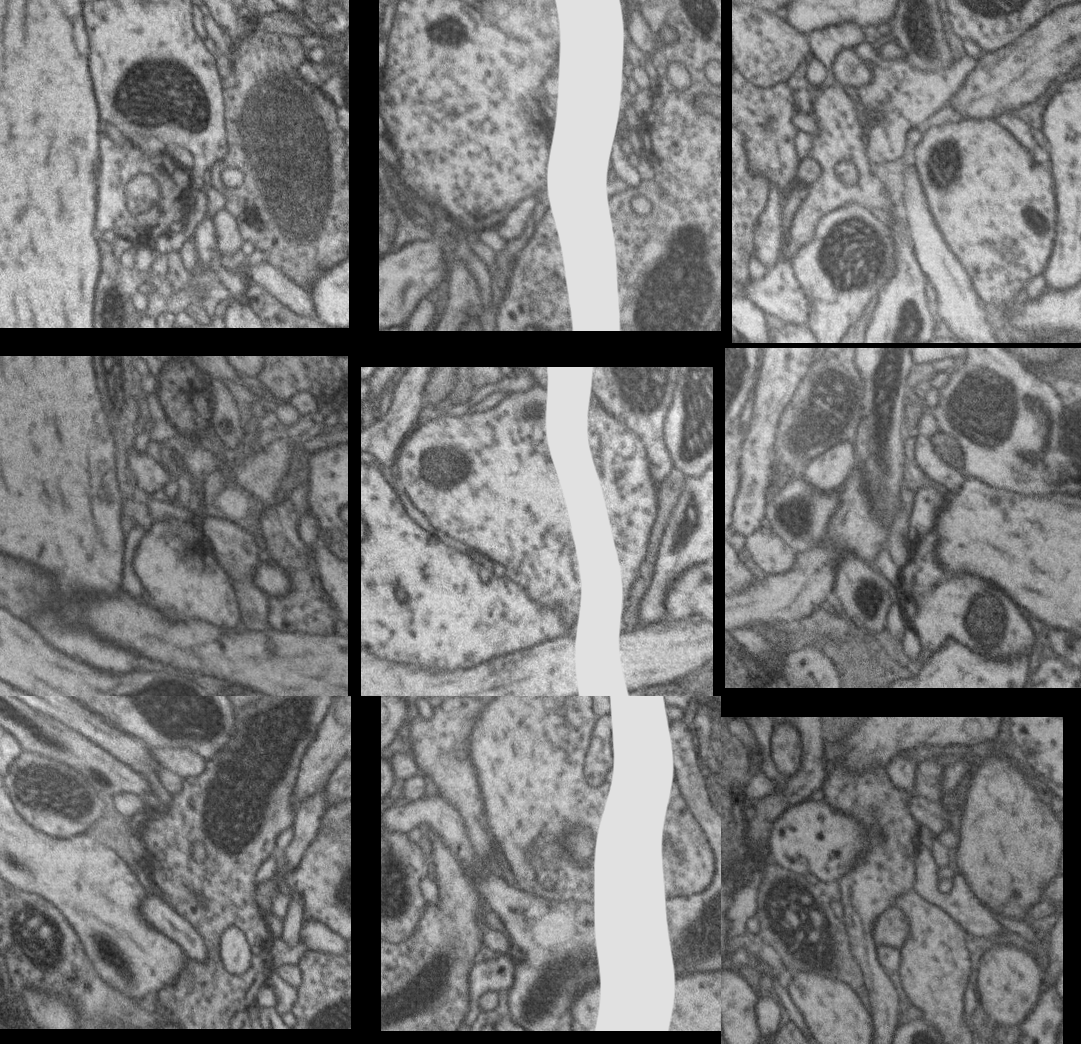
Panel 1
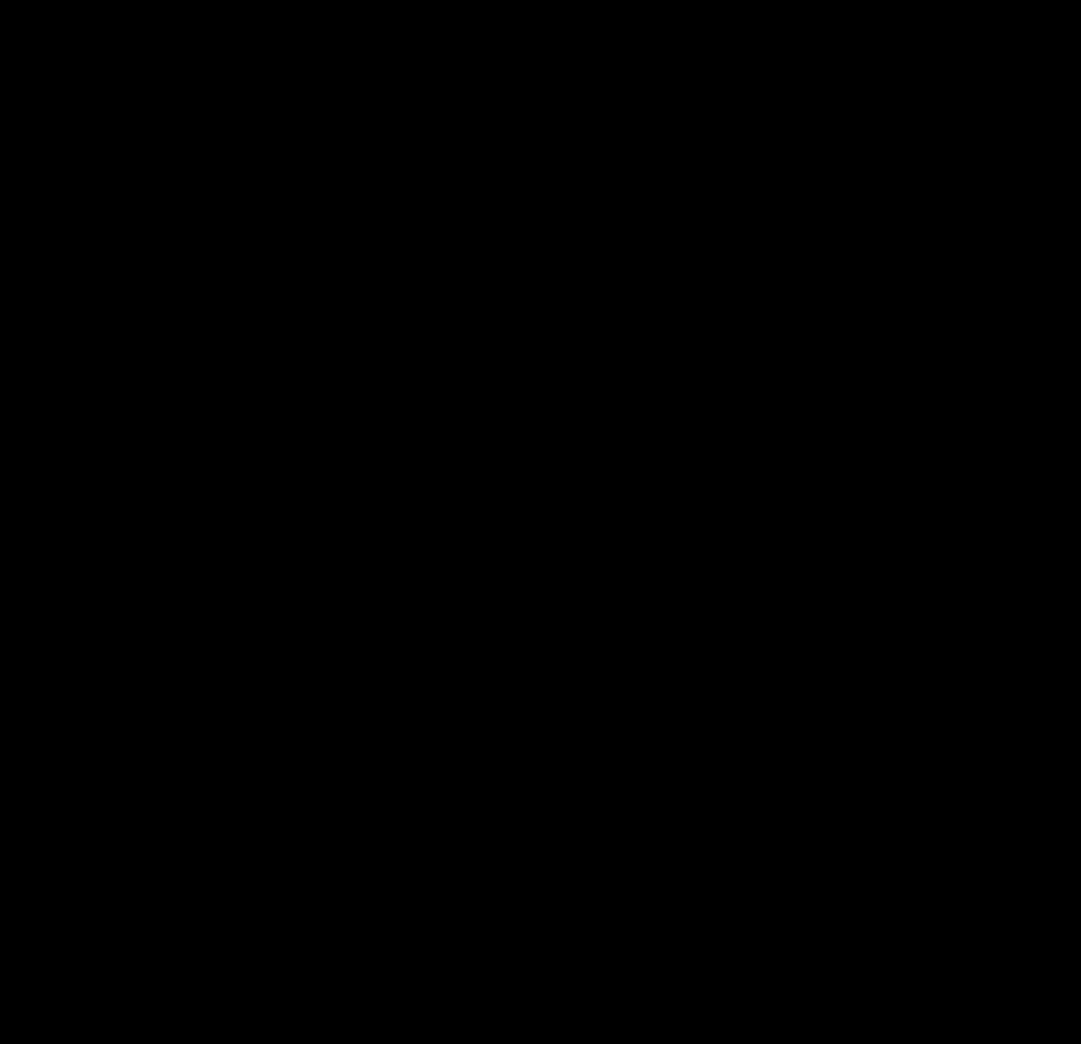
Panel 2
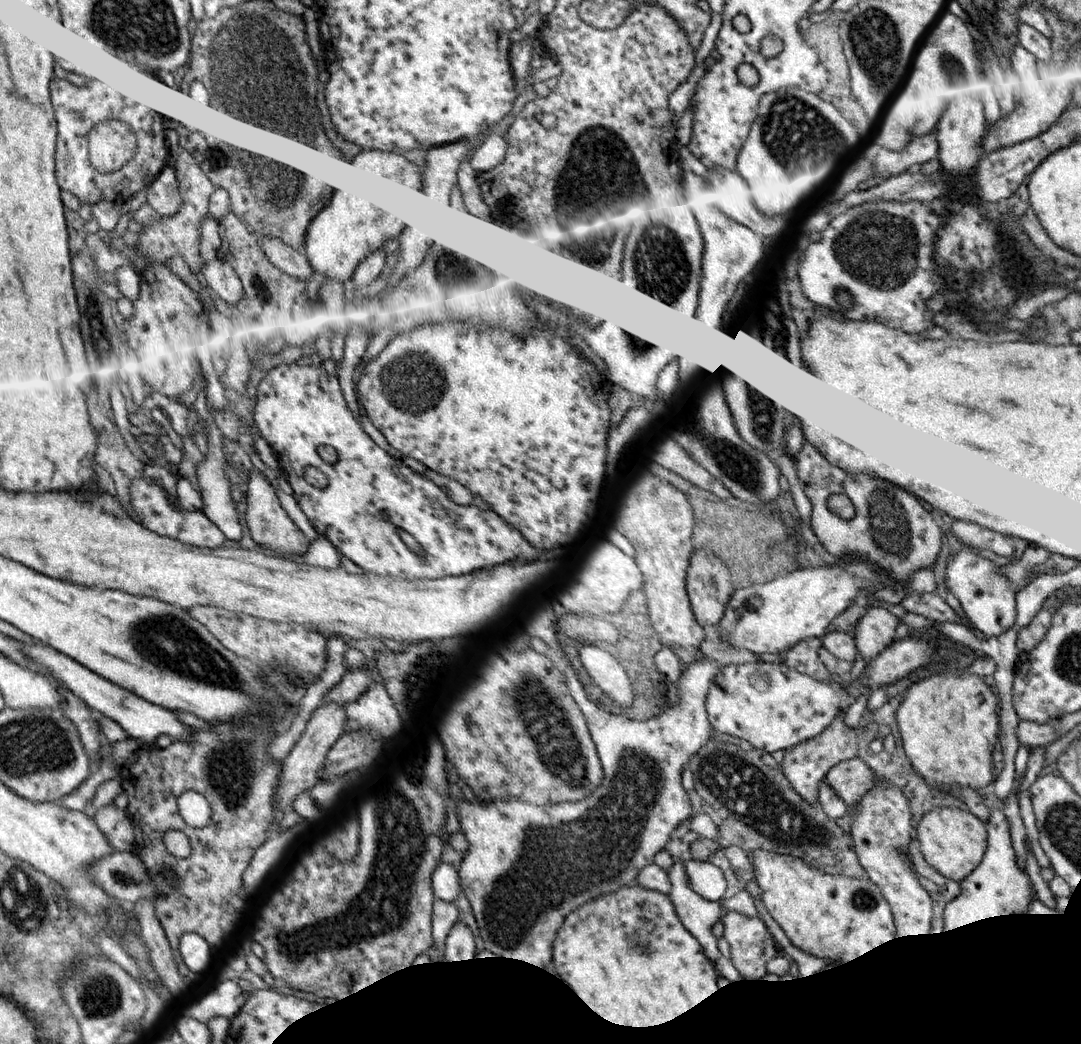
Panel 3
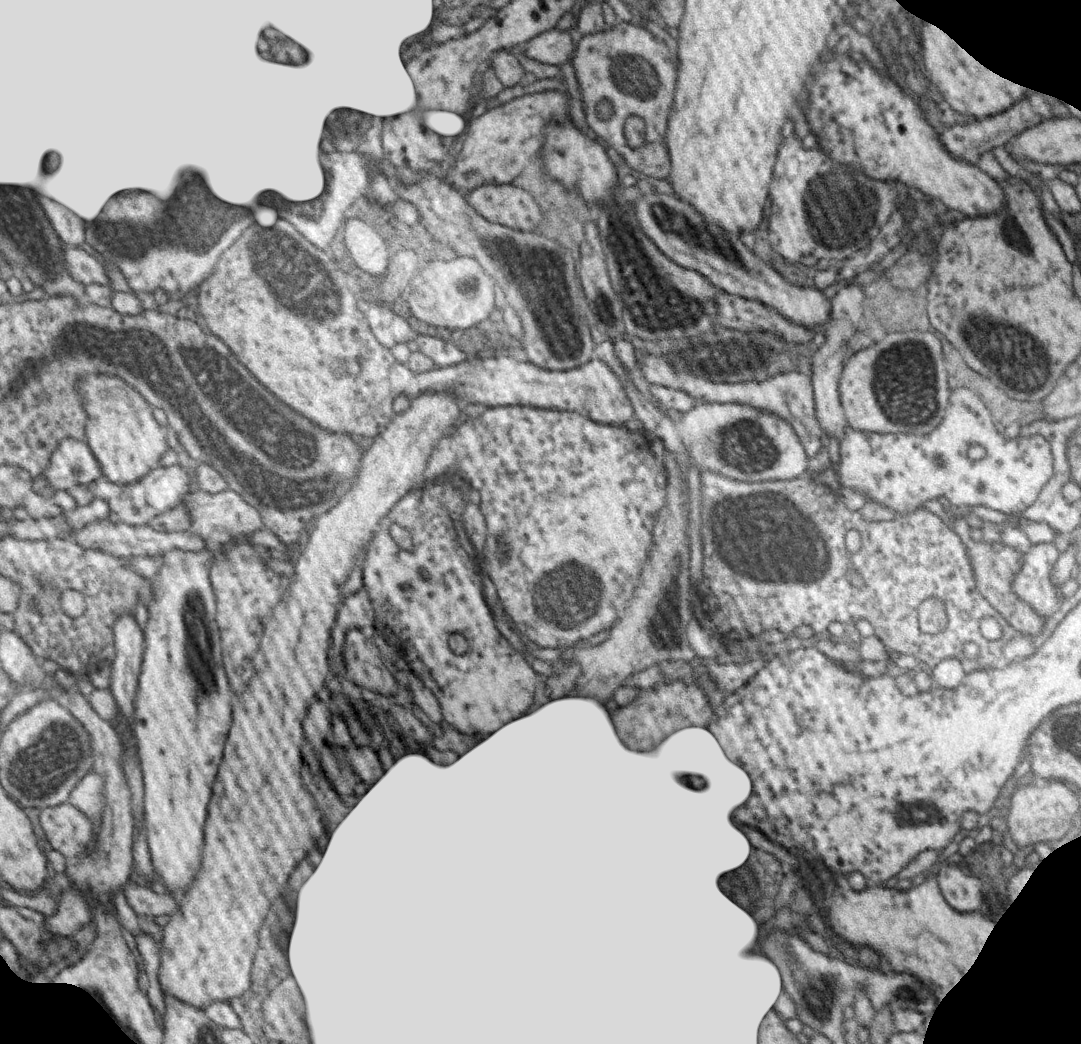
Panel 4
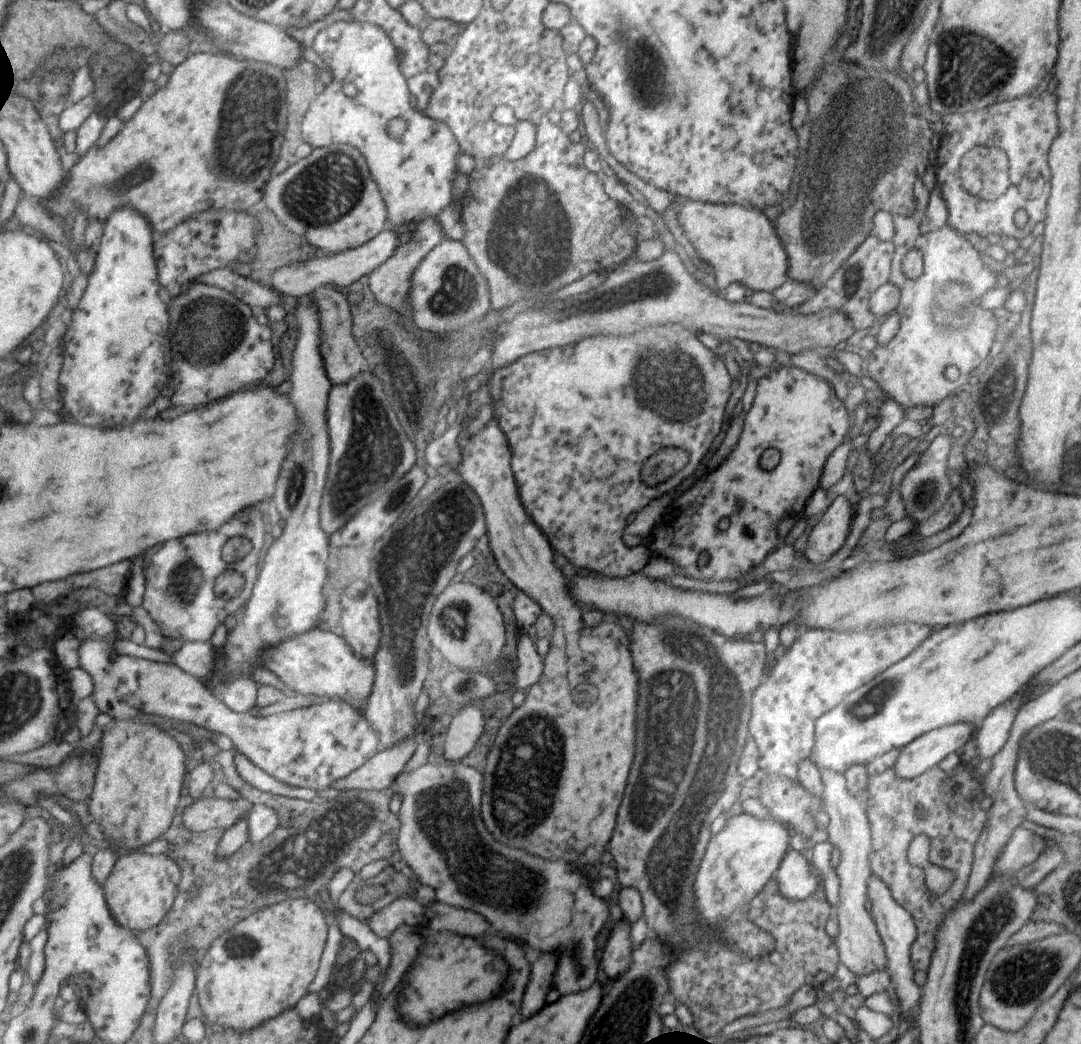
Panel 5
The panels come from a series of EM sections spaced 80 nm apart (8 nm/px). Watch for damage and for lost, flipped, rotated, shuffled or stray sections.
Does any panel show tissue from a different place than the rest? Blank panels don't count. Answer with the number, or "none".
none

